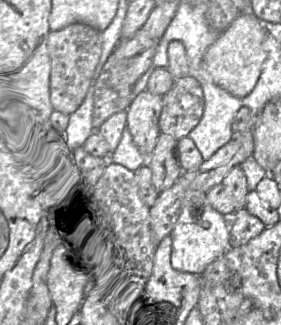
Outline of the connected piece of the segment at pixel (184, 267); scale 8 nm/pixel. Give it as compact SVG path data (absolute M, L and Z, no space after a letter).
M204 197L186 201L170 234L171 267L200 276L206 268L229 248L229 219L216 211Z

